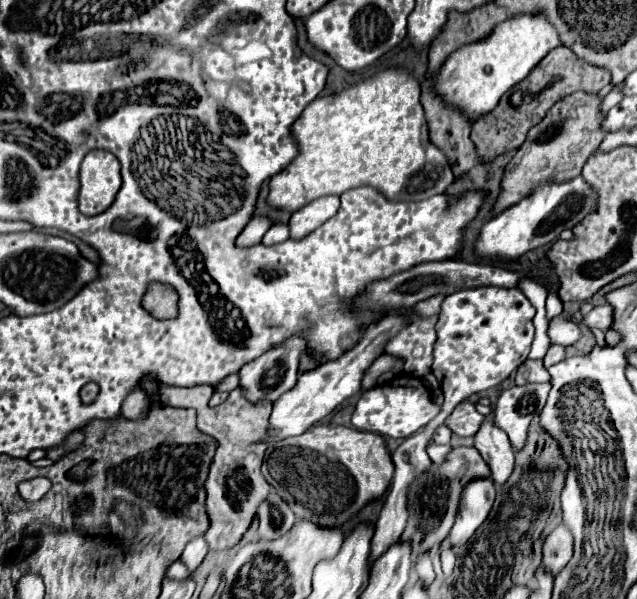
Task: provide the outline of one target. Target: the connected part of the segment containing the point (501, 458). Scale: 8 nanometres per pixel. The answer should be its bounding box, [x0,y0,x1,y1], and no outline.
[474,414,514,486]

